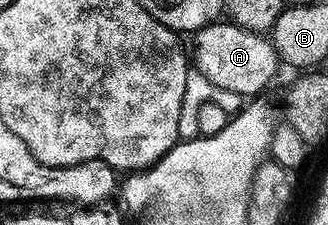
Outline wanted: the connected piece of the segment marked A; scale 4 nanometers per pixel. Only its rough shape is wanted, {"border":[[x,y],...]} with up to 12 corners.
{"border":[[227,19],[193,35],[193,65],[251,99],[281,62],[262,33]]}

